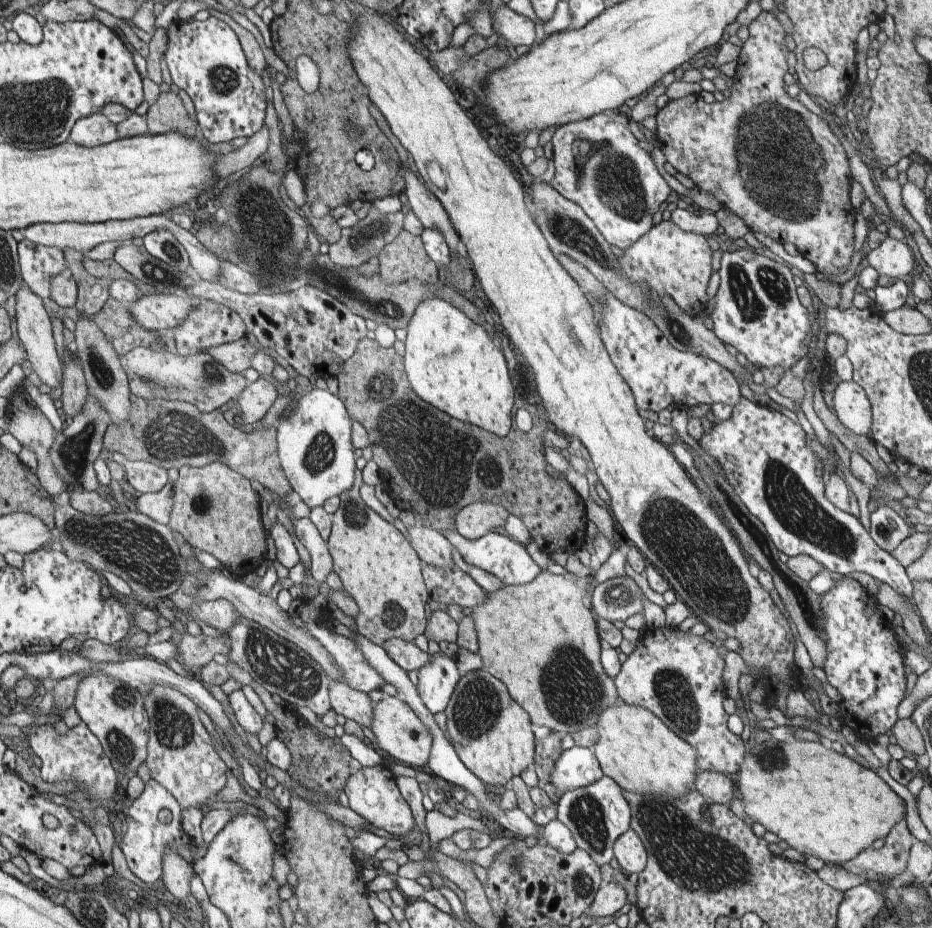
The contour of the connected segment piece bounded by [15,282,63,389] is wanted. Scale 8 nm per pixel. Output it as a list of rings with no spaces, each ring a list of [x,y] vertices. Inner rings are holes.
[[[23,282],[22,286],[16,291],[16,334],[23,342],[27,350],[27,358],[32,363],[34,372],[38,374],[42,383],[51,388],[63,388],[63,366],[60,364],[56,353],[56,344],[52,337],[52,323],[50,316],[44,307],[44,301],[32,289]]]

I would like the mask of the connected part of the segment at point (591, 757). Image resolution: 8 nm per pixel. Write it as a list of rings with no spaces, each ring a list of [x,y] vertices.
[[[575,745],[565,750],[551,772],[551,781],[557,788],[557,795],[585,787],[604,776],[599,760],[592,748]]]

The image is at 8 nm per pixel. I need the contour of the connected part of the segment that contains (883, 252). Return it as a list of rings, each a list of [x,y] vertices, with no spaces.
[[[886,237],[876,249],[868,250],[868,262],[880,274],[911,279],[915,259],[905,240]]]

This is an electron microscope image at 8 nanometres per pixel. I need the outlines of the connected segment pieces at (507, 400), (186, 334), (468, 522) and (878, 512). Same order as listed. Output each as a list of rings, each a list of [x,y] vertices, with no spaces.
[[[432,297],[422,301],[409,320],[405,354],[407,379],[415,389],[415,393],[432,406],[440,406],[446,414],[452,414],[462,422],[471,422],[496,436],[507,436],[512,426],[512,408],[516,404],[516,390],[512,386],[506,358],[500,346],[494,344],[493,336],[480,324],[471,320],[464,312],[446,300]]]
[[[201,300],[200,304],[185,318],[185,321],[174,329],[174,333],[177,352],[183,357],[248,337],[246,325],[240,315],[212,300]]]
[[[476,502],[459,510],[455,530],[465,539],[479,539],[490,532],[504,531],[508,515],[502,506]]]
[[[878,507],[870,515],[870,536],[882,550],[891,553],[911,534],[911,526],[892,507]]]

